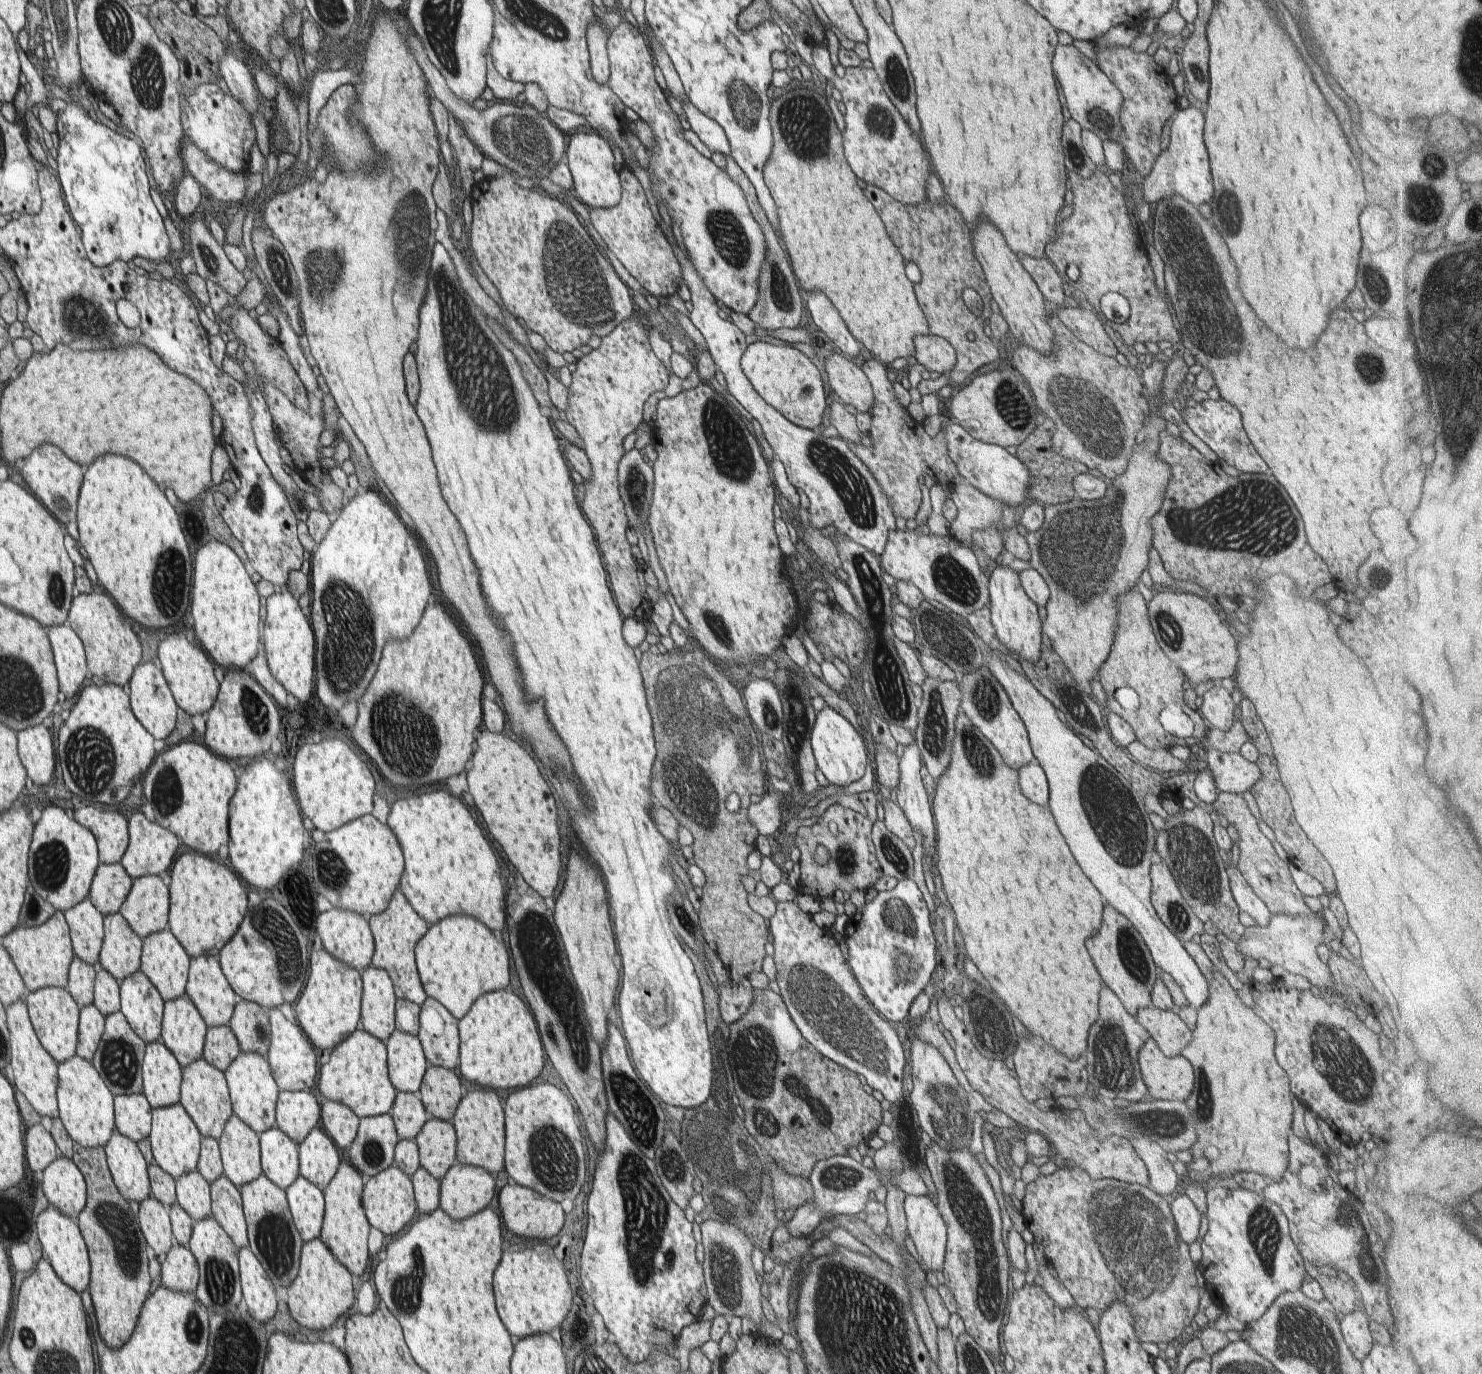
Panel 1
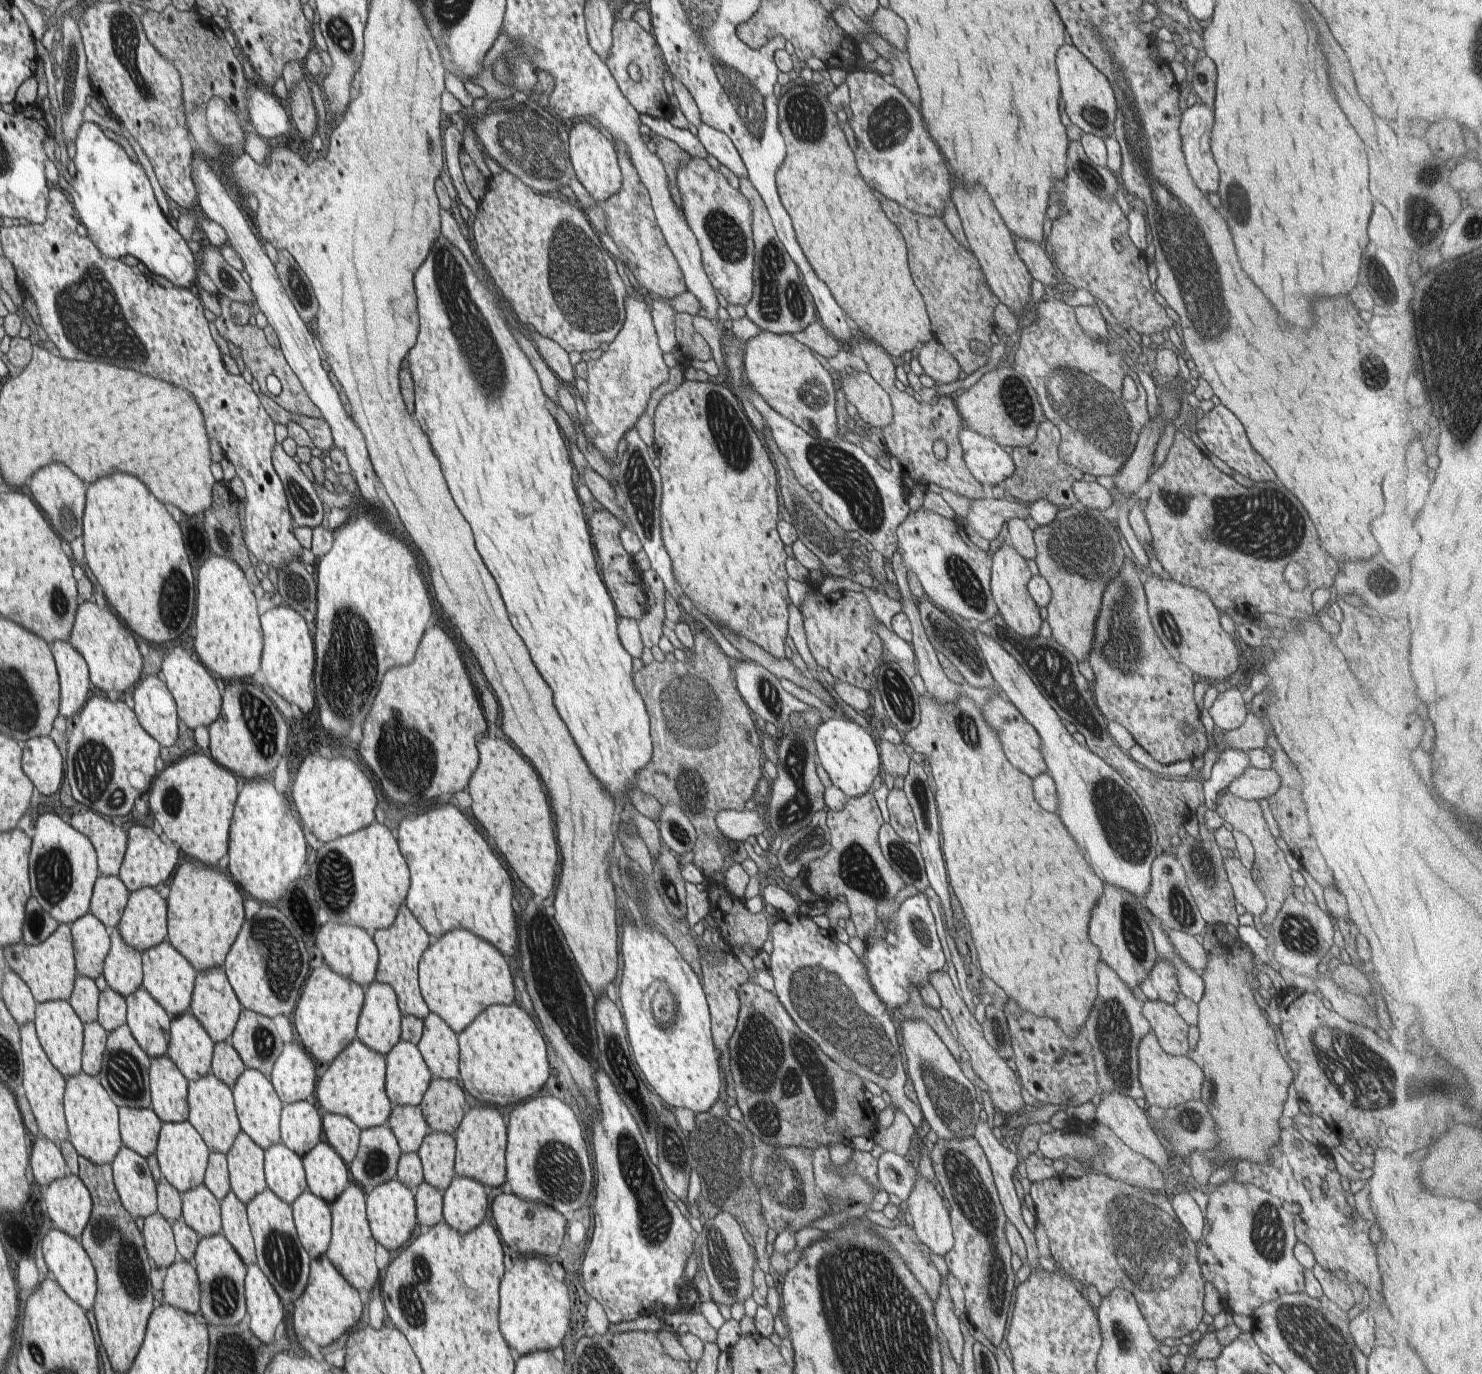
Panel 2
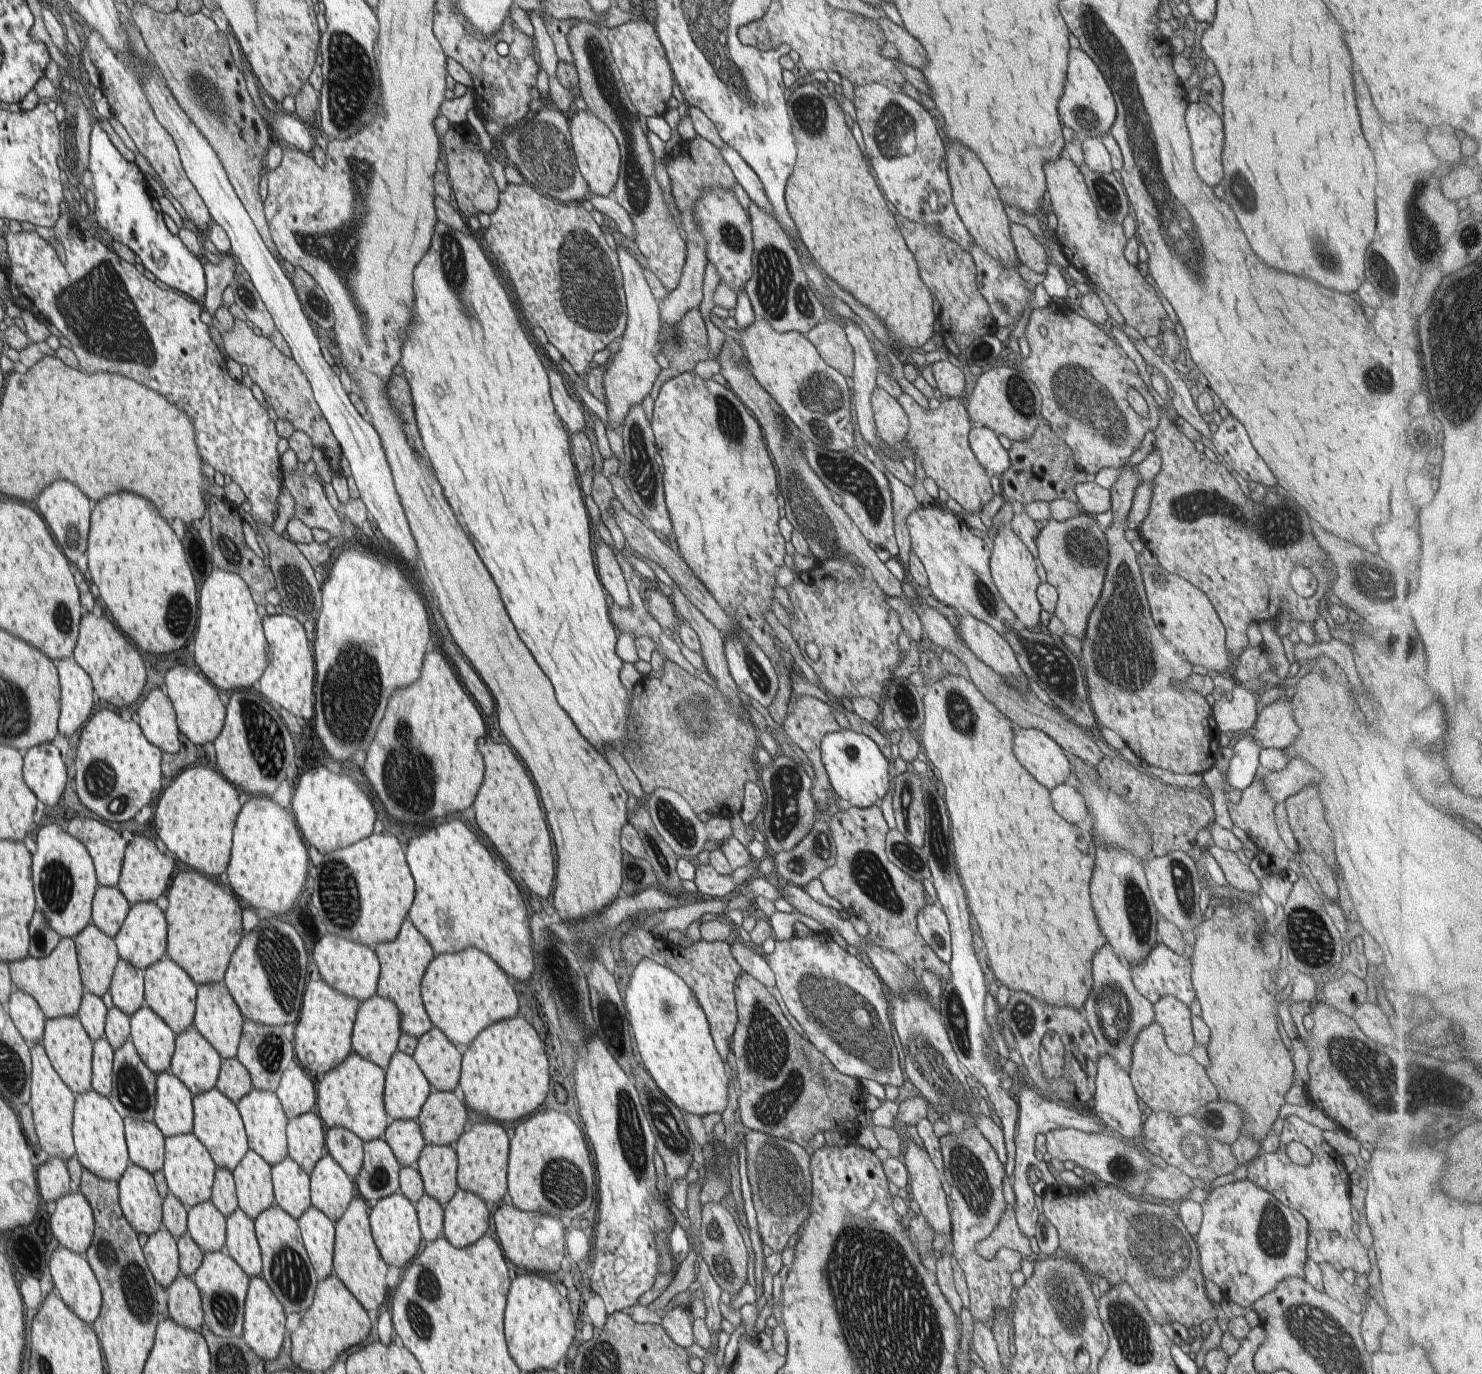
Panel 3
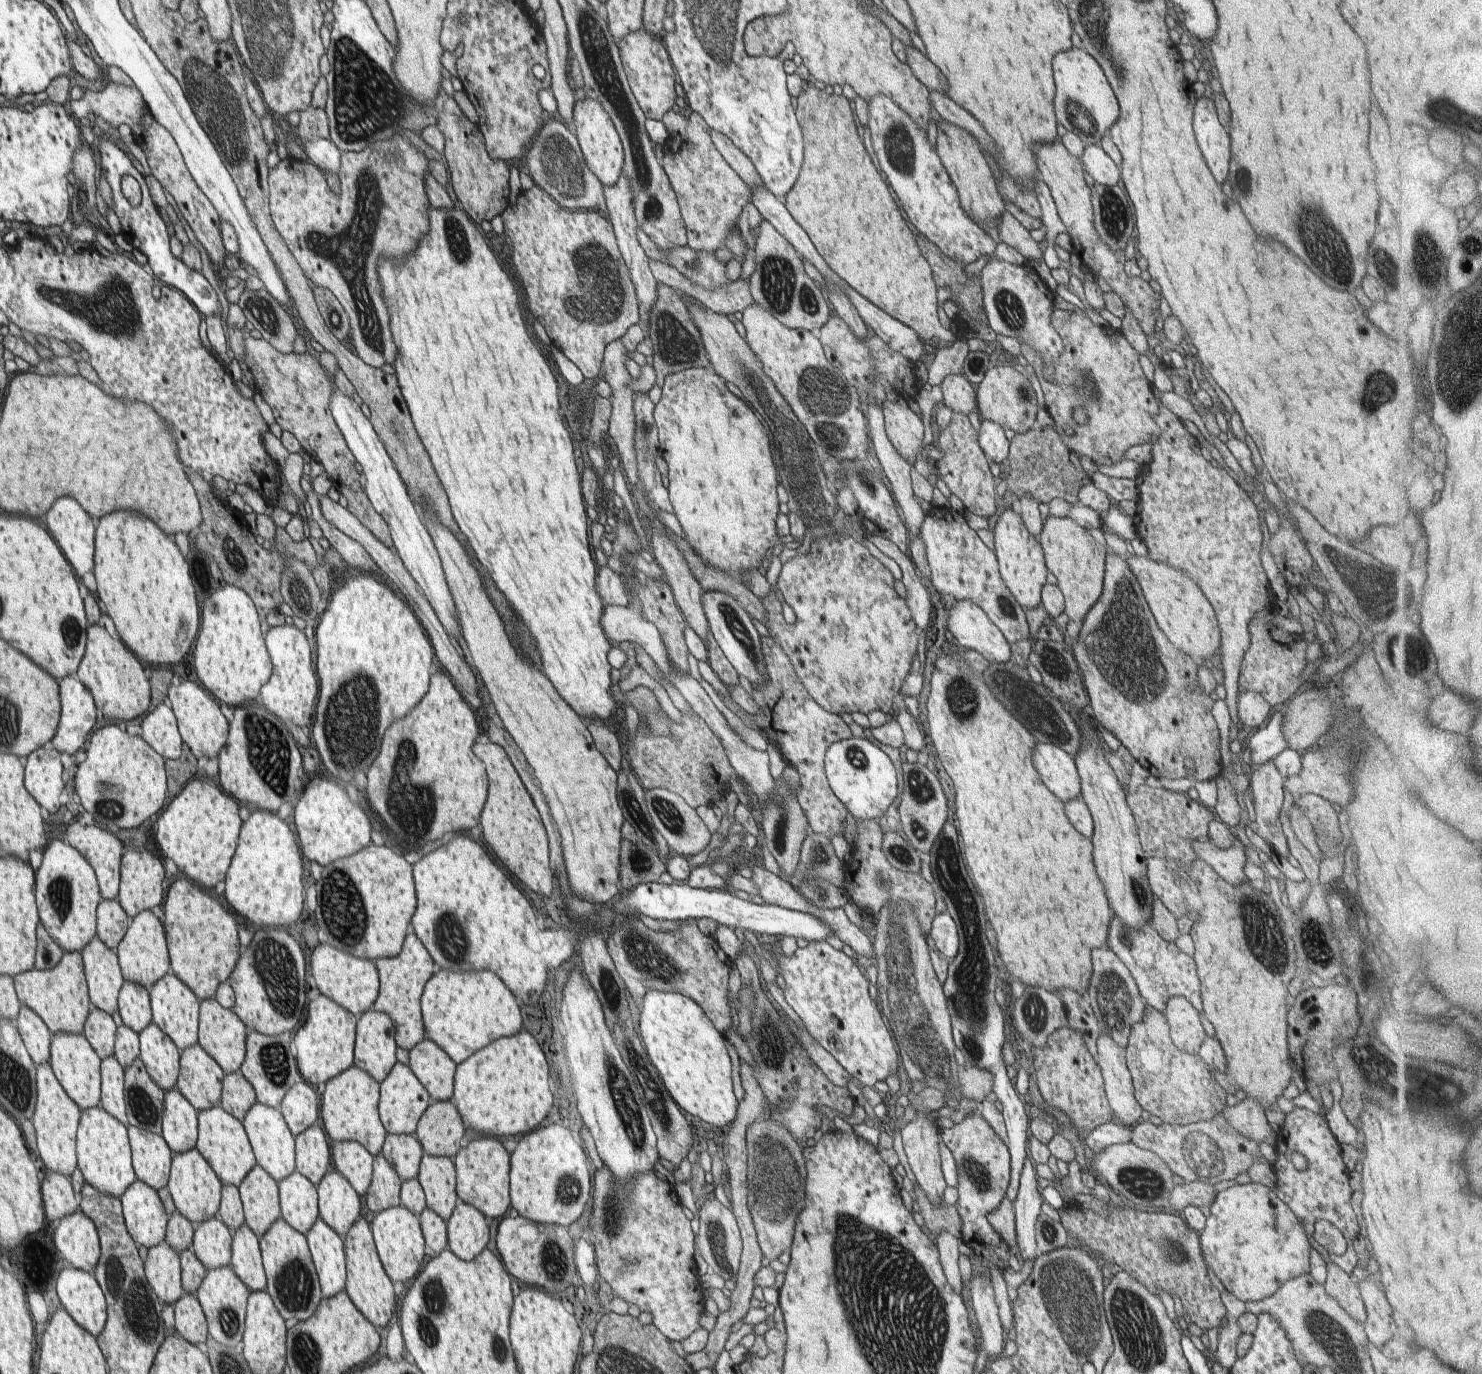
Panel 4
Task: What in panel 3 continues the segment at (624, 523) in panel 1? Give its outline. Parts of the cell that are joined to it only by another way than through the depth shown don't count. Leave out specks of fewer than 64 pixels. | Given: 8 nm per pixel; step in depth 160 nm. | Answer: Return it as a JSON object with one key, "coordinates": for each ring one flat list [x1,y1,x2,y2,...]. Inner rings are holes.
{"coordinates":[[617,246,617,256,619,258,619,265,623,274,623,289,625,290,625,298,627,300,627,325,625,332,622,335,622,342,620,342,620,350,611,359,613,360,603,376,603,385,605,386,605,397,607,398,604,403,607,405,607,413,609,416,609,424,614,430,619,430,625,420,625,416,631,411,634,405,642,403,642,400,650,394,654,381,658,374,660,374,661,367,655,356,663,351,664,341,661,336,661,316,659,314,660,302,654,298,650,285,646,281,643,273,643,267,634,259,630,254,628,248],[596,540,598,546,596,548,596,566,598,566,601,583,611,602,623,609,629,609,631,598,622,567,609,544,604,540,601,543,599,541,601,540]]}

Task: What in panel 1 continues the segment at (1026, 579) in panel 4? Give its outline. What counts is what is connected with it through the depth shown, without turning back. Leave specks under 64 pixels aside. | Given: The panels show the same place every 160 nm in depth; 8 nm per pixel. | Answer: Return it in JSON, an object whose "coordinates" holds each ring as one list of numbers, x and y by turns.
{"coordinates":[[998,566,988,573,989,577,989,609,991,610,991,621,994,625,997,637,1007,646,1008,653,1013,657,1022,657,1026,661,1038,660,1042,644,1042,628,1038,617,1037,604,1026,594,1022,588,1020,573,1008,567]]}

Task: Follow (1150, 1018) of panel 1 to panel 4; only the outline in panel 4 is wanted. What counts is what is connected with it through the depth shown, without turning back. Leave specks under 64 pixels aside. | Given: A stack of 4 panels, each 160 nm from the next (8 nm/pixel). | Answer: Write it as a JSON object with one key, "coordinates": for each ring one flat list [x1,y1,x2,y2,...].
{"coordinates":[[1172,997,1167,1002,1164,1014,1173,1043,1181,1051,1198,1055,1207,1035,1194,1005,1187,998]]}

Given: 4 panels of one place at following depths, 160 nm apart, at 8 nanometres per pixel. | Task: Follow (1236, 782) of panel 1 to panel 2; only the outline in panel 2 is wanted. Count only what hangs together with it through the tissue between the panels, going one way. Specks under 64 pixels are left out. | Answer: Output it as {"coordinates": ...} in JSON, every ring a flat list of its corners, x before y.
{"coordinates":[[1247,768,1242,776,1236,777,1226,791,1249,801,1259,801,1276,794,1280,788,1280,776,1275,769]]}

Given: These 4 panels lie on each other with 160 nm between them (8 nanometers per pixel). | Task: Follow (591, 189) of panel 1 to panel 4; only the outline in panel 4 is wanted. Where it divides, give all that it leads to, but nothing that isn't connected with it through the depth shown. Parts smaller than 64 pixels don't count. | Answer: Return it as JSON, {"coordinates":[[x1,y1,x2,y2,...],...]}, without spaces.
{"coordinates":[[590,97,576,101,573,108,573,123,588,168,598,177,603,186,616,184,623,174,625,154,618,131,602,103]]}

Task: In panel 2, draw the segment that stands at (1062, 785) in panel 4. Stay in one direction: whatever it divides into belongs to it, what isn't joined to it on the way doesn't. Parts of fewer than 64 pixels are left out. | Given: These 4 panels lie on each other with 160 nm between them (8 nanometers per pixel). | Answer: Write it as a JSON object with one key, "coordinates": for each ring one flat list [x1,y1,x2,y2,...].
{"coordinates":[[996,689,992,690,991,694,981,702,981,707,983,717,999,734,1004,754,1010,764,1026,773,1031,779,1047,773,1047,766,1041,751,1041,738,1038,731,1022,716,1022,713,1014,705,1006,702,1004,698,999,697]]}

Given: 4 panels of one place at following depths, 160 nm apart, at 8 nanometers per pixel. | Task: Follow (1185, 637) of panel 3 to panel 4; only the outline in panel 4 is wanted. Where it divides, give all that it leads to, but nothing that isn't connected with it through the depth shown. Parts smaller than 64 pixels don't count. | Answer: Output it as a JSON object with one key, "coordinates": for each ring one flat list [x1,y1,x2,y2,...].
{"coordinates":[[1134,555,1127,558,1130,570,1141,586,1144,598,1160,630,1168,640,1183,653,1191,656,1197,663,1212,658,1221,646,1221,632,1212,603,1202,589,1183,570,1168,563]]}

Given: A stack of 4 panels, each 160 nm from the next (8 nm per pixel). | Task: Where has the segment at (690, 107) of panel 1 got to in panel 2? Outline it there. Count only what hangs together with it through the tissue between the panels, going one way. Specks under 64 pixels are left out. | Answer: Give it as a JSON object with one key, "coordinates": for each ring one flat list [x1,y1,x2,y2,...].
{"coordinates":[[704,122,697,129,698,140,709,155,717,158,721,165,729,168,738,178,748,178,749,174,746,165,727,134,708,126]]}

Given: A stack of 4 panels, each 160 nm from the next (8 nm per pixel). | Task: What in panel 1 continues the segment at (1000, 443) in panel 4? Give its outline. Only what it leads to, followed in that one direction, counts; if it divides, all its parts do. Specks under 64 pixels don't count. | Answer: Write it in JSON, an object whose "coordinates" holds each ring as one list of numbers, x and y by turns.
{"coordinates":[[956,422,944,424,941,432,944,432,944,434,940,434,939,438,946,438,949,456,957,466,960,476,968,484,975,486,998,502,1004,502,1013,507,1022,504,1024,499,1028,497,1029,471,1016,456,1011,455,1005,448,994,443,985,443,975,439]]}

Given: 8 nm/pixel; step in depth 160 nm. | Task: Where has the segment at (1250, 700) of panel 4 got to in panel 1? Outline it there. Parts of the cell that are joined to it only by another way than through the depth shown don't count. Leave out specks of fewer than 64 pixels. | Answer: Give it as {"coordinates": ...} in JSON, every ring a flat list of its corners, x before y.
{"coordinates":[[1216,684,1212,689,1203,695,1203,704,1200,706,1202,716,1211,725,1221,731,1229,731,1236,720,1234,710,1236,704,1228,690]]}

